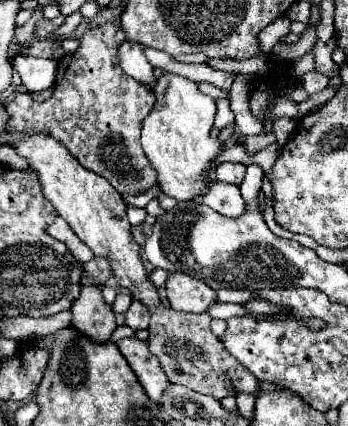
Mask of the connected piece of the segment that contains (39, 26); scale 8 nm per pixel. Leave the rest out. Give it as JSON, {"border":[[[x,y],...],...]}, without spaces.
{"border":[[[58,16],[58,18],[54,18],[54,20],[48,20],[48,18],[40,18],[38,22],[36,22],[36,30],[34,30],[34,34],[36,34],[36,38],[38,40],[46,40],[48,38],[48,34],[52,34],[62,22],[64,22],[66,18],[64,16]]]}

